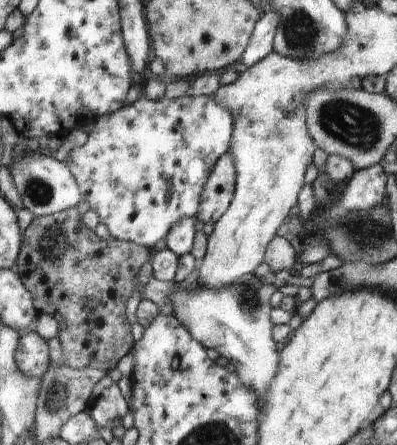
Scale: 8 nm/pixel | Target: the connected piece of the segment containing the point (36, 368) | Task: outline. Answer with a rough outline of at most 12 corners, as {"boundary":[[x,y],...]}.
{"boundary":[[36,332],[20,334],[16,363],[43,377],[54,348]]}

